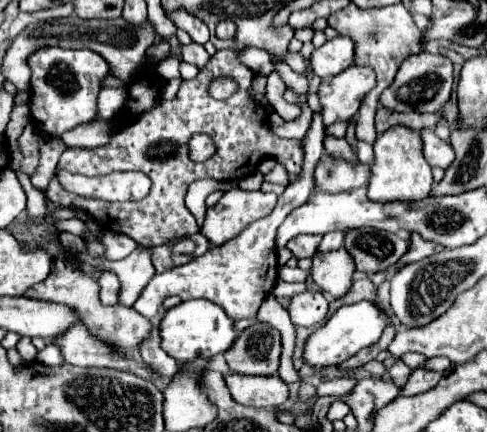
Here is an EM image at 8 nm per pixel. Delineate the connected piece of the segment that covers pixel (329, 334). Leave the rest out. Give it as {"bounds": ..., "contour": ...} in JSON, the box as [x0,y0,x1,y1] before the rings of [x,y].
{"bounds":[302,300,388,368],"contour":[[[368,300],[350,304],[350,306],[342,306],[340,310],[336,310],[336,312],[326,320],[326,324],[322,324],[322,326],[306,340],[302,360],[306,362],[306,366],[312,366],[312,368],[338,366],[338,364],[342,364],[344,360],[348,360],[350,356],[354,356],[358,350],[376,344],[378,338],[380,338],[380,334],[382,334],[382,330],[386,328],[386,320],[388,320],[388,316],[386,316],[382,310],[378,310],[378,308],[374,306],[374,302],[368,302]]]}

